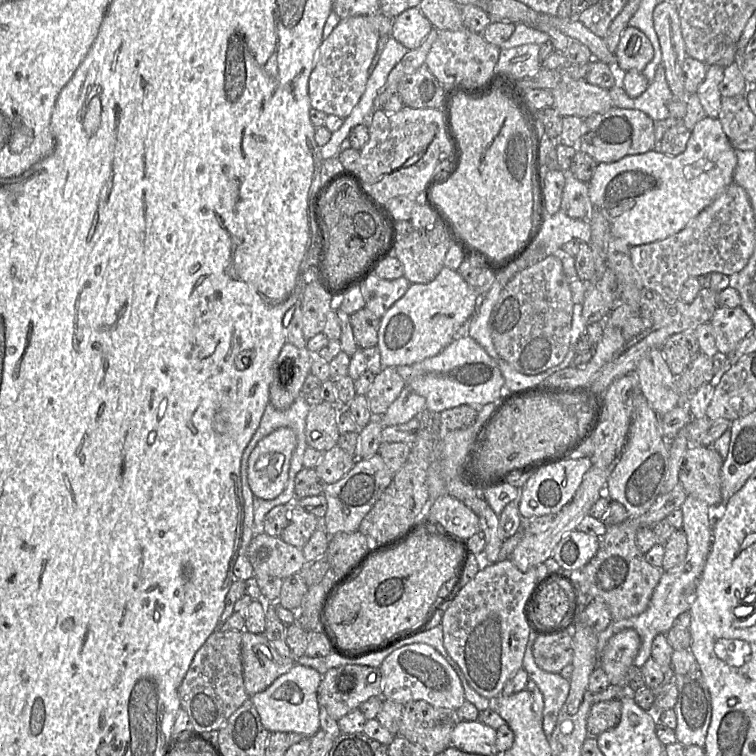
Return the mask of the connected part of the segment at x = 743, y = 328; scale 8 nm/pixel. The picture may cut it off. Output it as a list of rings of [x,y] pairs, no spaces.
[[[741,306],[718,307],[710,322],[718,352],[731,354],[739,343],[755,328],[749,315]]]

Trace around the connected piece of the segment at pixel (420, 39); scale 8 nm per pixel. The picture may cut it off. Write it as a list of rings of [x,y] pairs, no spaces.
[[[419,7],[405,10],[393,19],[392,37],[408,50],[421,46],[433,26]]]

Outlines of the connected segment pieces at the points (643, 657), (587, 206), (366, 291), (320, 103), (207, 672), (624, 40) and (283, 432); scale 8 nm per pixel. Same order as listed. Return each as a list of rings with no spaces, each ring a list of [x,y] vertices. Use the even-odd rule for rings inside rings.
[[[687,496],[681,506],[681,510],[683,514],[682,530],[686,534],[688,543],[685,559],[672,569],[662,571],[660,581],[654,589],[650,603],[644,612],[628,619],[612,621],[604,631],[598,634],[598,666],[602,652],[609,639],[624,629],[634,629],[639,634],[641,646],[633,665],[641,668],[651,657],[651,648],[655,637],[659,634],[667,634],[674,626],[675,619],[681,613],[689,611],[697,582],[711,550],[714,510],[706,502],[692,496]]]
[[[570,171],[565,172],[561,211],[572,218],[589,218],[594,206],[589,198],[588,183],[579,181]]]
[[[375,273],[360,287],[365,300],[365,307],[378,318],[399,300],[408,290],[410,282],[406,277],[382,279]]]
[[[368,16],[347,17],[339,21],[332,33],[322,41],[316,65],[309,77],[308,95],[313,109],[342,119],[346,119],[350,115],[366,89],[370,76],[369,68],[376,54],[379,38],[379,32],[368,21]]]
[[[217,628],[194,655],[178,688],[180,704],[189,716],[192,730],[219,730],[248,699],[243,681],[241,643],[242,631],[221,631]]]
[[[627,27],[621,35],[615,55],[617,73],[631,70],[642,73],[653,59],[654,49],[642,31]]]
[[[288,427],[278,428],[258,442],[248,459],[248,484],[256,498],[272,500],[283,492],[296,445],[296,434]]]

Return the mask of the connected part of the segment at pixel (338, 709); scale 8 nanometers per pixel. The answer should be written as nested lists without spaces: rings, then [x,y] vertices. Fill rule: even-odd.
[[[352,664],[334,667],[334,668],[329,669],[322,676],[322,680],[321,680],[320,685],[318,687],[319,711],[320,711],[320,707],[324,707],[327,710],[328,714],[332,718],[334,718],[335,720],[338,721],[340,718],[342,718],[343,716],[345,716],[349,712],[351,712],[355,709],[359,709],[359,707],[362,703],[364,703],[365,701],[367,701],[369,698],[371,698],[373,696],[382,696],[382,674],[381,674],[380,668],[375,668],[375,667],[365,666],[365,665],[352,665]]]

